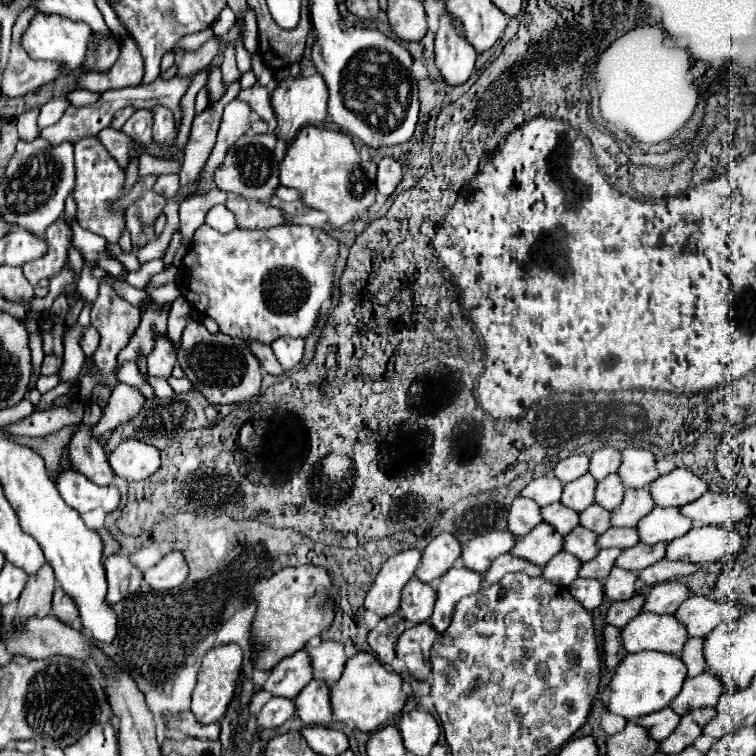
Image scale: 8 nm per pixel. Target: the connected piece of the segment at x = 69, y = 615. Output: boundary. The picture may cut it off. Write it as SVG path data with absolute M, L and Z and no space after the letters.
M56 587L56 591L54 591L52 611L54 611L54 615L56 615L60 621L64 621L64 623L70 623L70 621L78 619L76 603L72 603L72 597L70 597L68 593L64 593L62 587Z

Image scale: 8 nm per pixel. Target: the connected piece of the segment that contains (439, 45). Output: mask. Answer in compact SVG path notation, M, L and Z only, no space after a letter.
M442 11L436 33L436 65L450 85L468 81L478 57L476 49L464 39L460 29L460 19L452 19L448 11Z

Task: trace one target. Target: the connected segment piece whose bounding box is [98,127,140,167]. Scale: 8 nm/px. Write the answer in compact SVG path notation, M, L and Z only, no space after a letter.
M112 127L102 129L98 133L98 139L104 143L104 147L110 151L110 155L120 163L120 167L128 167L130 163L130 149L140 149L136 141L132 141L122 131L116 131Z

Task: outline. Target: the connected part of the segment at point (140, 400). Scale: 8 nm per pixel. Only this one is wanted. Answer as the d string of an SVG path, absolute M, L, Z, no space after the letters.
M120 383L116 385L116 391L112 391L112 397L108 405L102 409L104 415L96 427L92 427L92 435L100 437L108 429L116 429L120 425L126 425L130 419L134 419L146 405L146 397L132 385Z

